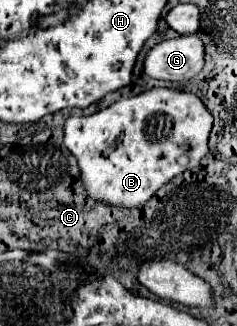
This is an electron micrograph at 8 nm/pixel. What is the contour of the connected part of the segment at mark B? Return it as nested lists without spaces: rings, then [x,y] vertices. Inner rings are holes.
[[[151,89],[93,115],[67,117],[63,143],[79,161],[81,183],[89,199],[135,209],[147,203],[155,189],[201,163],[209,153],[211,125],[211,113],[193,93]]]

